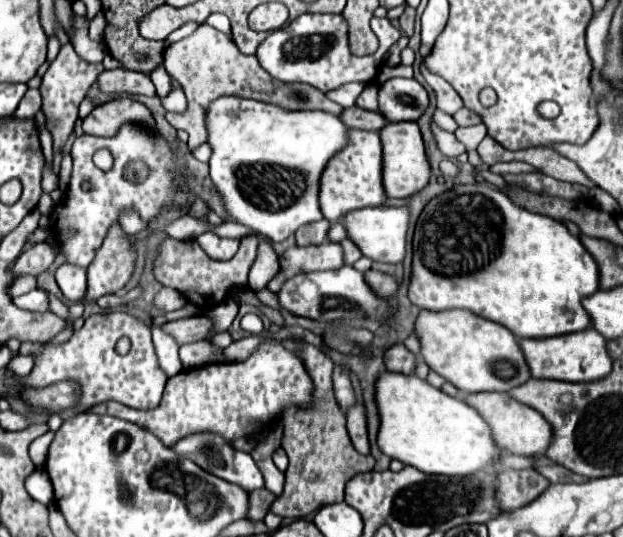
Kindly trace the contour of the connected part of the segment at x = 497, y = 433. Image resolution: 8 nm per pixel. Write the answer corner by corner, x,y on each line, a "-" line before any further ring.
477,392
477,394
467,394
463,400
483,416
499,448
519,456
535,456
547,450
551,442
551,428
547,420
537,410
507,396
507,392

